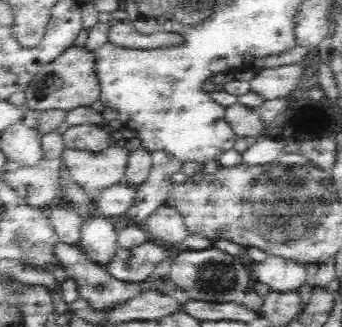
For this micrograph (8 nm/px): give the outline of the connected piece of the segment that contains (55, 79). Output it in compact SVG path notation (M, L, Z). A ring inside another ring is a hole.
M72 46L55 61L40 67L38 74L26 88L25 104L36 113L46 109L62 109L67 112L65 120L69 126L80 125L80 123L98 125L103 120L102 114L90 108L90 104L100 99L100 84L96 75L95 53L85 46Z

